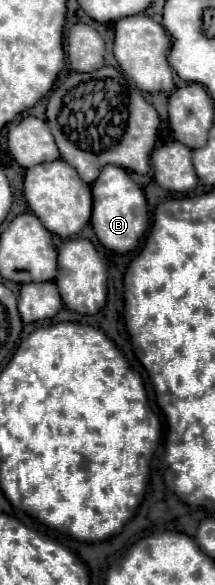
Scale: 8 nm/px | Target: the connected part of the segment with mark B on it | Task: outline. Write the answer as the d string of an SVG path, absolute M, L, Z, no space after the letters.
M104 166L98 180L92 184L92 196L94 196L94 208L92 208L92 228L98 236L98 240L120 254L126 254L136 248L138 240L148 228L148 210L146 210L146 198L144 192L136 186L136 182L128 176L124 168L116 166Z

